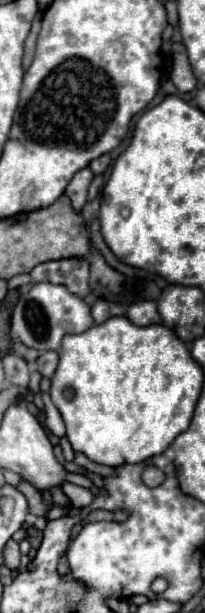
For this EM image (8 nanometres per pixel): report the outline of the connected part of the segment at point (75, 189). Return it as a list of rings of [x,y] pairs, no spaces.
[[[85,167],[85,169],[81,169],[73,175],[73,179],[69,181],[69,185],[65,189],[65,195],[71,199],[75,213],[81,213],[81,209],[87,201],[87,189],[89,189],[91,179],[93,179],[93,173],[91,173],[89,167]]]

